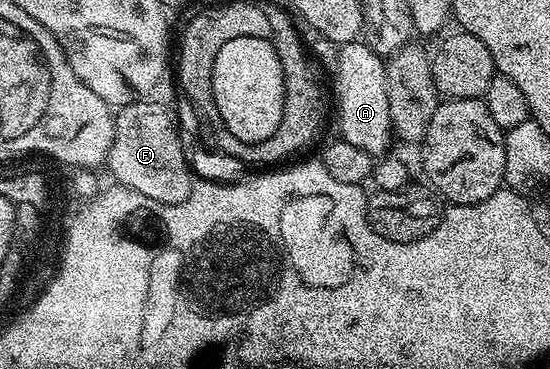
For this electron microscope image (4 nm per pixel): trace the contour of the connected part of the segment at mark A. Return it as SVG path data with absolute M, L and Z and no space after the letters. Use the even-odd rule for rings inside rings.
M362 40L343 42L337 50L334 90L338 93L338 126L342 129L340 138L373 156L385 155L392 141L386 83L387 63L383 55L376 53Z

